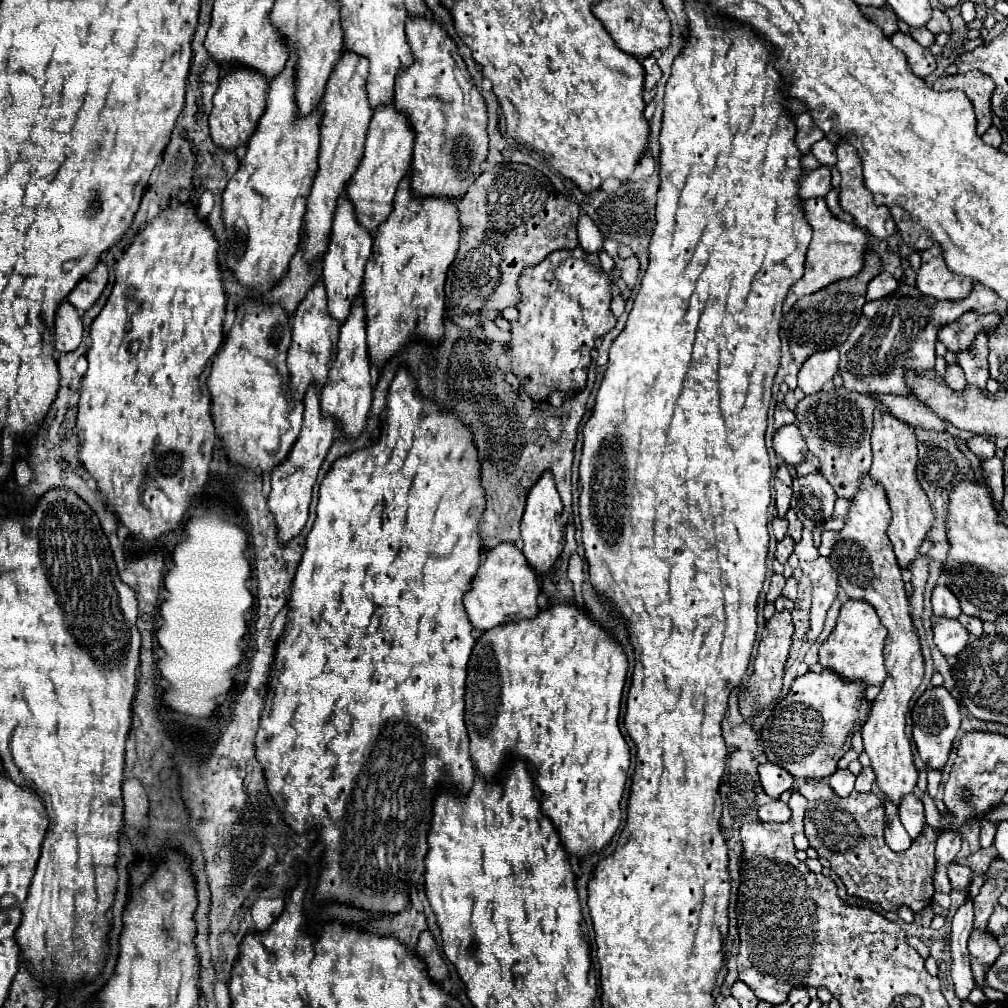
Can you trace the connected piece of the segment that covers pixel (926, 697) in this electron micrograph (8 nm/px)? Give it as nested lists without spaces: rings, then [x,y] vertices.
[[[938,686],[938,688],[928,688],[914,704],[912,708],[912,738],[916,742],[916,750],[920,754],[920,758],[924,760],[924,764],[932,770],[942,770],[946,760],[948,760],[948,754],[950,754],[950,748],[952,748],[952,742],[958,734],[958,728],[960,728],[960,706],[958,702],[954,700],[954,696],[944,688],[944,686]]]

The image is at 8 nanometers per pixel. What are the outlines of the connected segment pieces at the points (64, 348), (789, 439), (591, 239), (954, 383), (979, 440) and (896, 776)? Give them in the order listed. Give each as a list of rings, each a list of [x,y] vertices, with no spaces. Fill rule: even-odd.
[[[66,300],[58,306],[54,314],[54,324],[52,324],[52,336],[54,336],[54,346],[58,352],[72,352],[80,346],[82,342],[82,320],[72,304]]]
[[[794,424],[792,426],[782,426],[774,434],[774,450],[790,466],[798,466],[808,454],[806,442],[804,442],[800,430]]]
[[[582,214],[578,220],[578,238],[586,254],[598,254],[604,248],[604,236],[586,214]]]
[[[948,366],[944,380],[946,380],[946,384],[948,384],[952,390],[956,390],[956,392],[960,392],[960,390],[964,390],[964,388],[968,386],[966,376],[964,376],[964,370],[962,370],[960,366]]]
[[[972,436],[968,438],[968,448],[980,458],[980,460],[990,460],[996,456],[996,444],[992,438],[986,436]]]
[[[866,476],[860,490],[852,498],[852,508],[850,508],[850,518],[846,518],[846,528],[838,532],[838,540],[830,554],[830,564],[838,574],[838,584],[844,588],[848,598],[864,598],[866,602],[870,602],[876,608],[880,622],[888,630],[886,648],[884,648],[888,676],[882,684],[880,694],[872,702],[870,718],[862,726],[862,740],[864,740],[864,752],[870,756],[870,768],[876,774],[878,788],[894,806],[900,806],[902,798],[906,794],[912,794],[918,782],[918,770],[912,764],[910,742],[906,738],[904,726],[906,726],[908,702],[924,676],[924,658],[922,658],[916,628],[910,618],[910,602],[904,590],[904,580],[896,564],[892,542],[886,536],[888,524],[890,524],[890,508],[888,508],[886,492],[876,480]]]

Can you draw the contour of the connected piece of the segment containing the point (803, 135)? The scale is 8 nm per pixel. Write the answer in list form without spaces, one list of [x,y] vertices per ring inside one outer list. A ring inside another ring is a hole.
[[[804,112],[804,114],[800,114],[800,116],[796,118],[796,128],[798,128],[796,144],[798,144],[798,148],[800,148],[802,154],[810,152],[812,144],[824,138],[824,132],[822,132],[818,126],[814,126],[810,112]]]

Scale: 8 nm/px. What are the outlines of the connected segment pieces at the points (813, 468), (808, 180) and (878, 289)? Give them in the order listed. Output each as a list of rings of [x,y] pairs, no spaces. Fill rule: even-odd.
[[[808,454],[808,458],[796,468],[798,476],[808,476],[808,474],[818,474],[820,472],[820,460],[814,454]]]
[[[820,166],[816,170],[808,170],[802,176],[800,198],[808,200],[808,198],[826,196],[830,192],[830,188],[832,188],[832,184],[830,184],[830,170],[826,166]]]
[[[880,272],[870,284],[868,284],[868,294],[866,300],[880,300],[888,294],[892,294],[898,288],[898,280],[890,276],[888,272]]]

